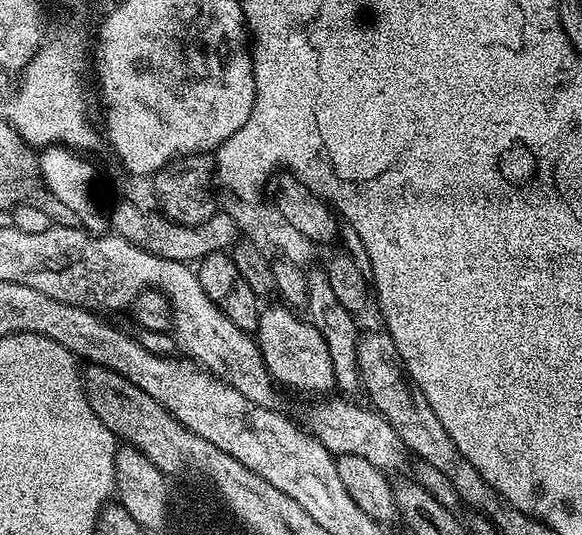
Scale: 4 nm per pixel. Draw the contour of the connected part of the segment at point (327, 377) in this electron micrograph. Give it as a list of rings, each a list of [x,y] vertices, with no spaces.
[[[287,306],[279,307],[265,307],[260,314],[260,324],[255,330],[264,365],[273,381],[281,389],[293,388],[296,392],[333,391],[336,388],[334,366],[330,362],[330,350],[322,334],[318,334],[312,321],[299,311],[293,311]]]

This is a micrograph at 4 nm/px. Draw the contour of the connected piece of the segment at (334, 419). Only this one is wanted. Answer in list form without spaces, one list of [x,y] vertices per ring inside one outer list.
[[[351,399],[328,400],[321,408],[316,408],[309,414],[308,420],[312,426],[311,433],[320,441],[327,452],[339,456],[357,456],[366,458],[370,466],[385,474],[404,474],[410,461],[408,447],[398,438],[394,426],[386,422],[386,418],[363,403],[352,404]]]

